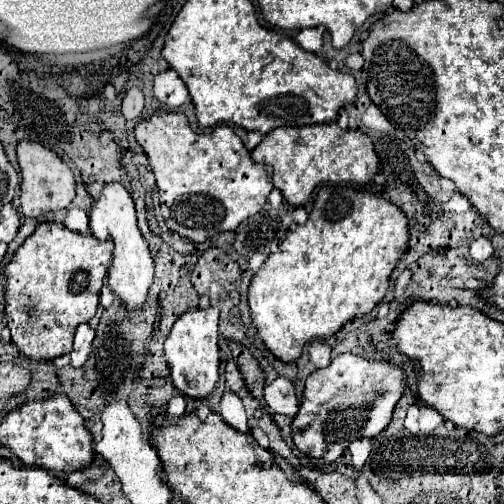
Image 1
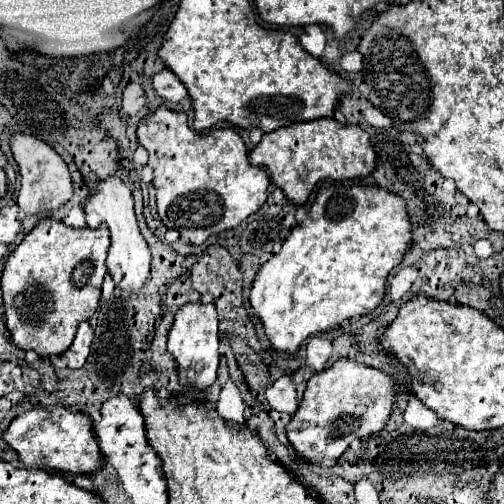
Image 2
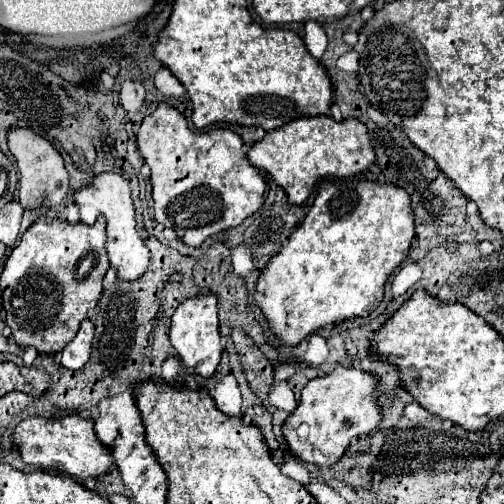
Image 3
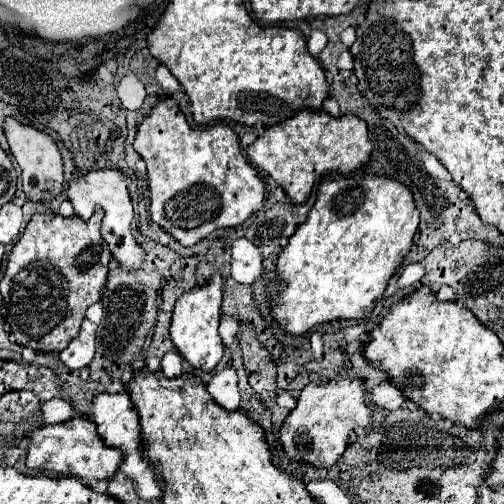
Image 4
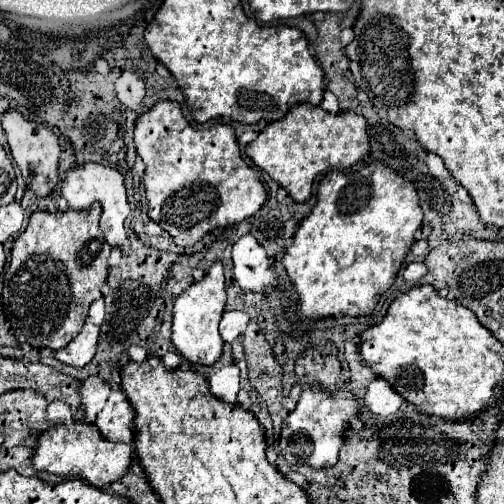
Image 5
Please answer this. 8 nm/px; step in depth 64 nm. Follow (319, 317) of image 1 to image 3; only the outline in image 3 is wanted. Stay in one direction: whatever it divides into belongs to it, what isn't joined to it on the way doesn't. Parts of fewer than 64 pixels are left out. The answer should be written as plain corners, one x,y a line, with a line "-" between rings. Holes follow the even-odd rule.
358,180
354,186
336,182
320,186
304,222
258,280
256,306
286,346
300,344
326,324
372,314
384,298
388,276
406,260
414,238
414,210
404,188
372,180

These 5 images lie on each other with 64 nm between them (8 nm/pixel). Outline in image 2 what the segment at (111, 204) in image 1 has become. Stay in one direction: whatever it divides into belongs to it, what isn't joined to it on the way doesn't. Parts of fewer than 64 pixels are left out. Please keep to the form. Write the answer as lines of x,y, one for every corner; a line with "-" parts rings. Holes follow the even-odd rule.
120,178
102,180
96,192
86,198
84,216
86,216
88,228
98,228
102,222
106,222
110,230
110,248
108,248
106,266
116,286
120,286
122,290
132,290
132,292
140,290
150,276
150,248
138,230
130,188

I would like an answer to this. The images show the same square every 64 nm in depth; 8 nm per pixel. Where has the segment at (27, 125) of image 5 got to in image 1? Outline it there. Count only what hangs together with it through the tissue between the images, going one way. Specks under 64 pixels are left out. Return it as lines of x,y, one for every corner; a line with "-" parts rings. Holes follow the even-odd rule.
20,140
16,146
16,156
22,172
22,184
20,184
20,212
24,216
36,218
44,212
62,210
74,200
74,176
68,164
52,150
44,148
38,142
32,140

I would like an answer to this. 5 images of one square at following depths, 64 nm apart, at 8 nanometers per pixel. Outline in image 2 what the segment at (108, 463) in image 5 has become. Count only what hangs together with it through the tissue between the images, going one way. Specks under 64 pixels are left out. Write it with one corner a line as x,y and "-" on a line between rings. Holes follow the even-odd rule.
54,406
52,412
42,408
24,412
8,426
4,440
18,452
28,468
62,470
64,474
92,474
104,464
92,420
80,412
70,412
64,406

